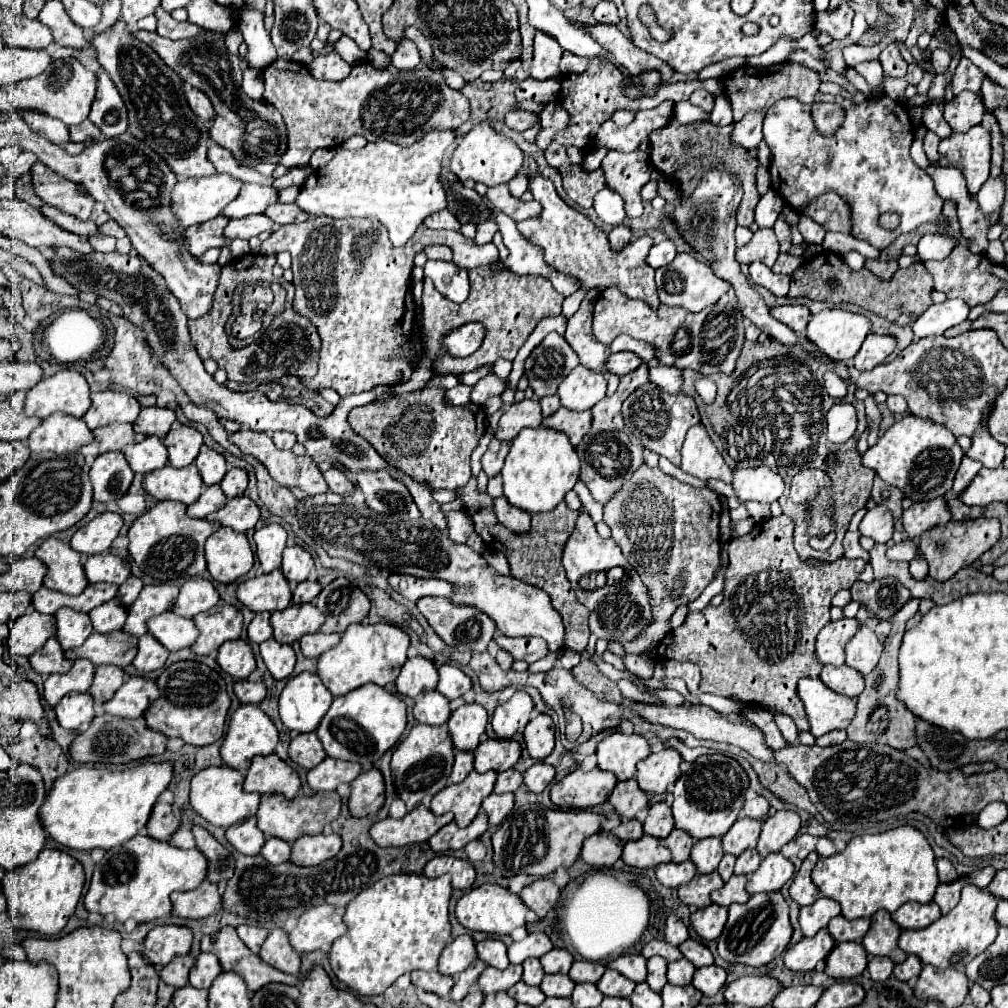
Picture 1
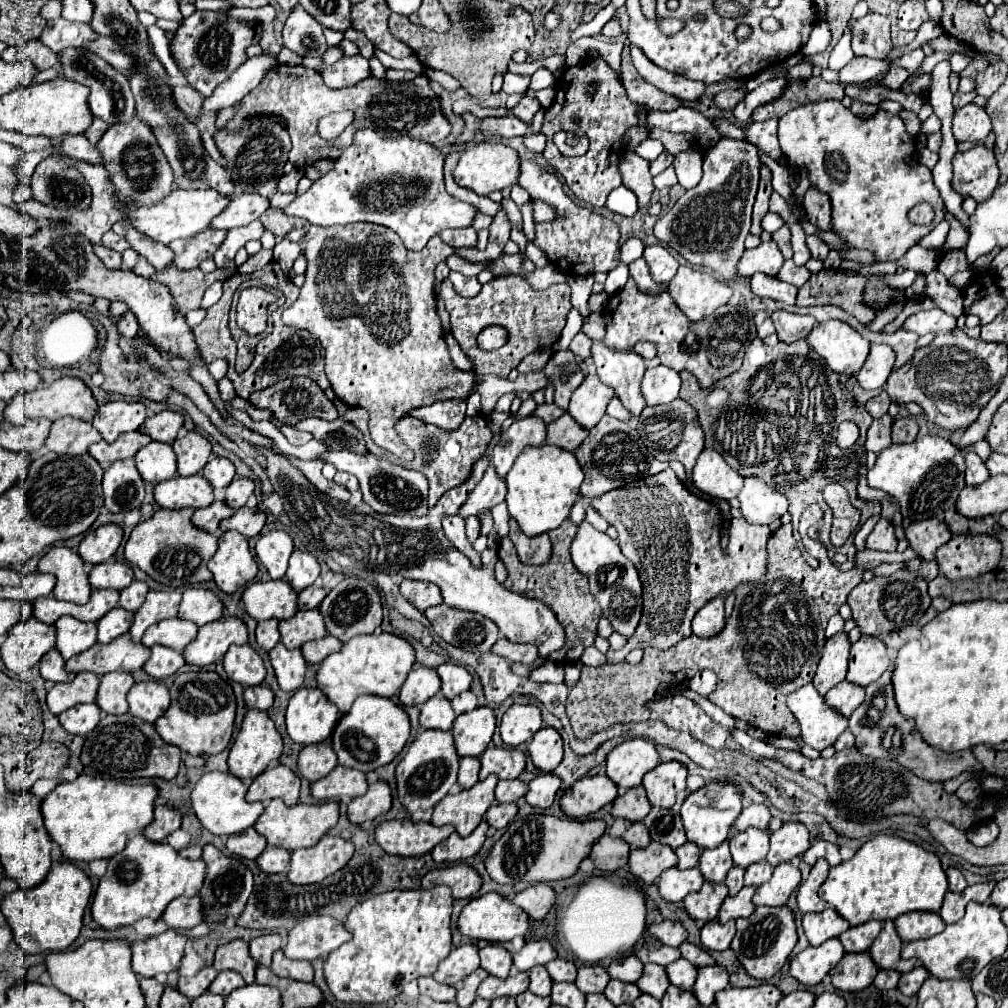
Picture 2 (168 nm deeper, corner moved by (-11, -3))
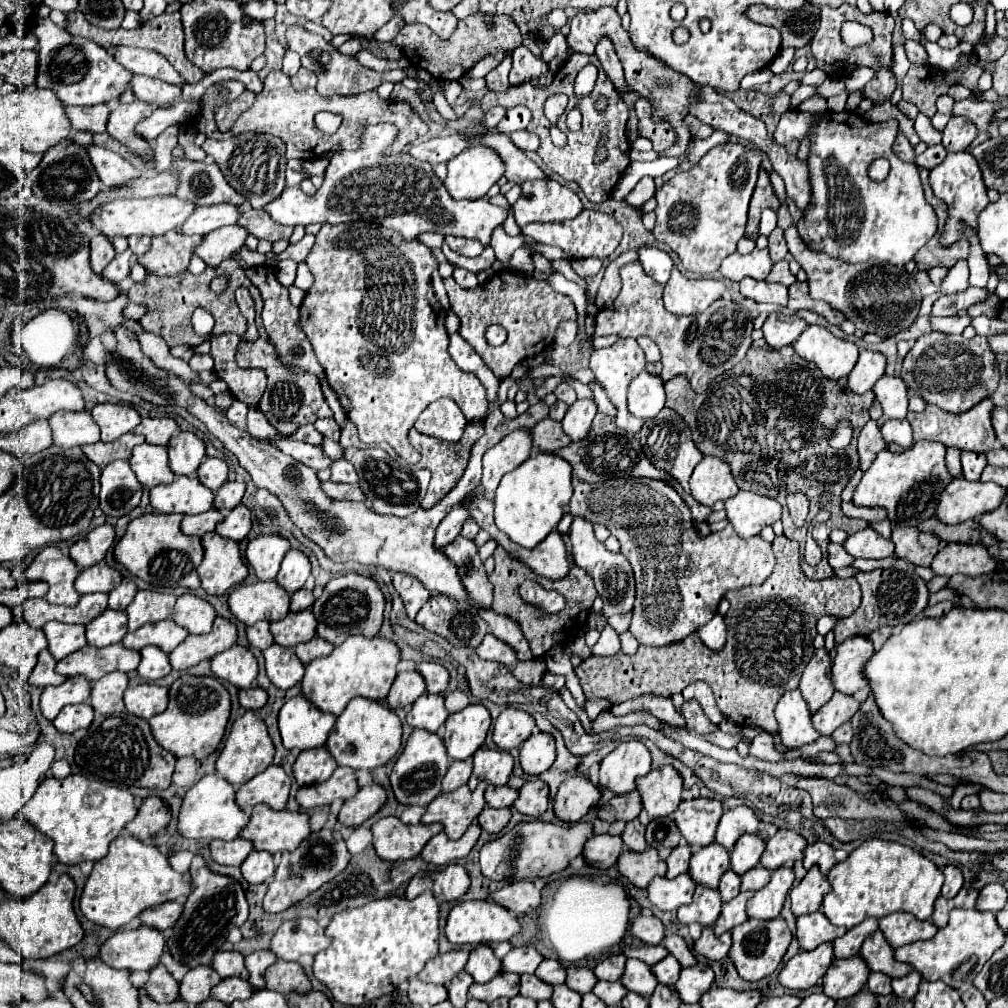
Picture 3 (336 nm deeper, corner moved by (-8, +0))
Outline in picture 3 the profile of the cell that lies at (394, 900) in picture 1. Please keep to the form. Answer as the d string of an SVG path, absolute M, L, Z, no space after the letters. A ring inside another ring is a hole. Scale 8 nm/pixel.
M430 891L412 901L384 897L356 909L344 909L326 927L332 945L314 957L314 977L344 1005L362 1005L388 995L438 955L438 921L440 903Z

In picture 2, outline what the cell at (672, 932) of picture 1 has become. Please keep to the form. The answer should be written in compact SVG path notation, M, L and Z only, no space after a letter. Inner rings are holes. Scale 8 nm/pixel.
M661 920L661 922L653 922L649 926L649 932L661 940L665 946L679 946L681 942L687 940L687 932L679 922L671 922L671 920Z

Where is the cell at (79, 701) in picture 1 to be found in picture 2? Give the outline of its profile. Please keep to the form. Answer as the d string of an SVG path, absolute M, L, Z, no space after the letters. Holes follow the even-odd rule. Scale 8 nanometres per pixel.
M77 704L59 714L59 722L69 734L87 734L97 726L99 714L101 710L97 704Z

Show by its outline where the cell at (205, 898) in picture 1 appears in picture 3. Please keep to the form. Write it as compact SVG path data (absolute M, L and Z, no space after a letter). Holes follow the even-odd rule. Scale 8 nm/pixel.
M170 901L170 903L164 903L164 905L158 905L158 907L150 907L146 911L140 913L140 921L148 927L156 927L160 931L168 931L176 925L178 917L182 913L182 903L178 901Z

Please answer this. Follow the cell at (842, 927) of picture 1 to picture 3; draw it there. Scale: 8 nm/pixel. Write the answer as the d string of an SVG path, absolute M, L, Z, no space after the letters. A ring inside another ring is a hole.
M870 917L870 919L862 921L860 925L848 929L844 937L838 937L834 941L834 953L836 953L836 957L838 959L846 959L846 957L858 955L864 939L870 937L876 929L878 929L878 919L876 917Z

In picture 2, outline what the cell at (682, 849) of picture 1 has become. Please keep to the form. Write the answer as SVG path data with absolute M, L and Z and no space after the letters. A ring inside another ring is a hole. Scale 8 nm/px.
M687 842L687 844L683 844L681 848L677 848L677 850L675 850L675 854L677 854L677 858L679 858L677 868L679 868L679 870L687 870L687 868L697 866L699 856L701 856L701 848L699 848L697 844Z

